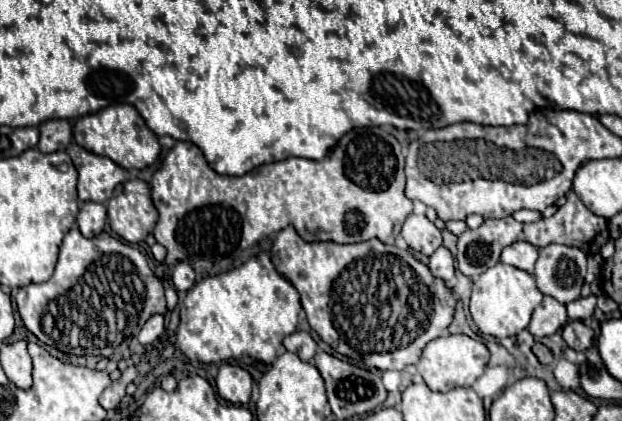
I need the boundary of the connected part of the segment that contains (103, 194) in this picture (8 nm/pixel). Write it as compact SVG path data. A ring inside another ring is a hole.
M71 144L67 148L67 154L71 156L77 168L77 174L79 174L77 192L79 192L79 200L83 202L93 200L93 202L105 204L105 200L111 198L115 186L131 178L129 172L117 166L113 160L87 152L77 144Z

